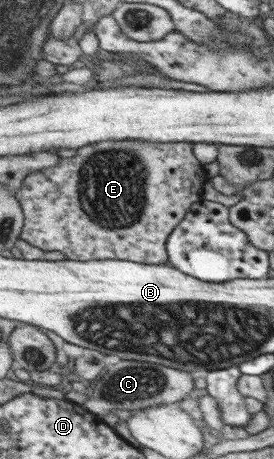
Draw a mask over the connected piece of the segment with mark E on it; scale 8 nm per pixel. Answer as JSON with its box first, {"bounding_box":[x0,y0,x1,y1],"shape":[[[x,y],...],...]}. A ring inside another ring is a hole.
{"bounding_box":[17,140,210,264],"shape":[[[118,140],[105,141],[95,144],[89,144],[77,150],[78,155],[71,158],[61,158],[62,161],[54,167],[41,169],[34,172],[25,179],[24,187],[18,192],[17,197],[24,205],[26,212],[26,225],[22,238],[31,245],[42,250],[54,250],[53,242],[57,238],[67,244],[67,240],[75,246],[69,248],[85,248],[87,252],[81,254],[67,254],[69,259],[79,261],[89,260],[132,260],[143,264],[169,264],[170,254],[168,243],[173,231],[184,222],[184,219],[192,210],[192,206],[203,201],[203,186],[210,180],[207,170],[201,160],[195,154],[195,143],[192,142],[168,142],[160,143],[155,141],[137,140]],[[41,188],[45,194],[45,208],[51,212],[61,212],[65,206],[69,210],[69,216],[75,216],[75,220],[95,220],[95,222],[65,222],[65,224],[51,224],[43,226],[43,232],[35,232],[35,220],[41,220]],[[103,224],[129,224],[123,228],[107,228],[109,238],[89,238],[89,236],[99,236],[95,234],[97,228],[103,228]],[[37,236],[55,236],[49,240],[49,248],[43,246],[45,238]]]}

